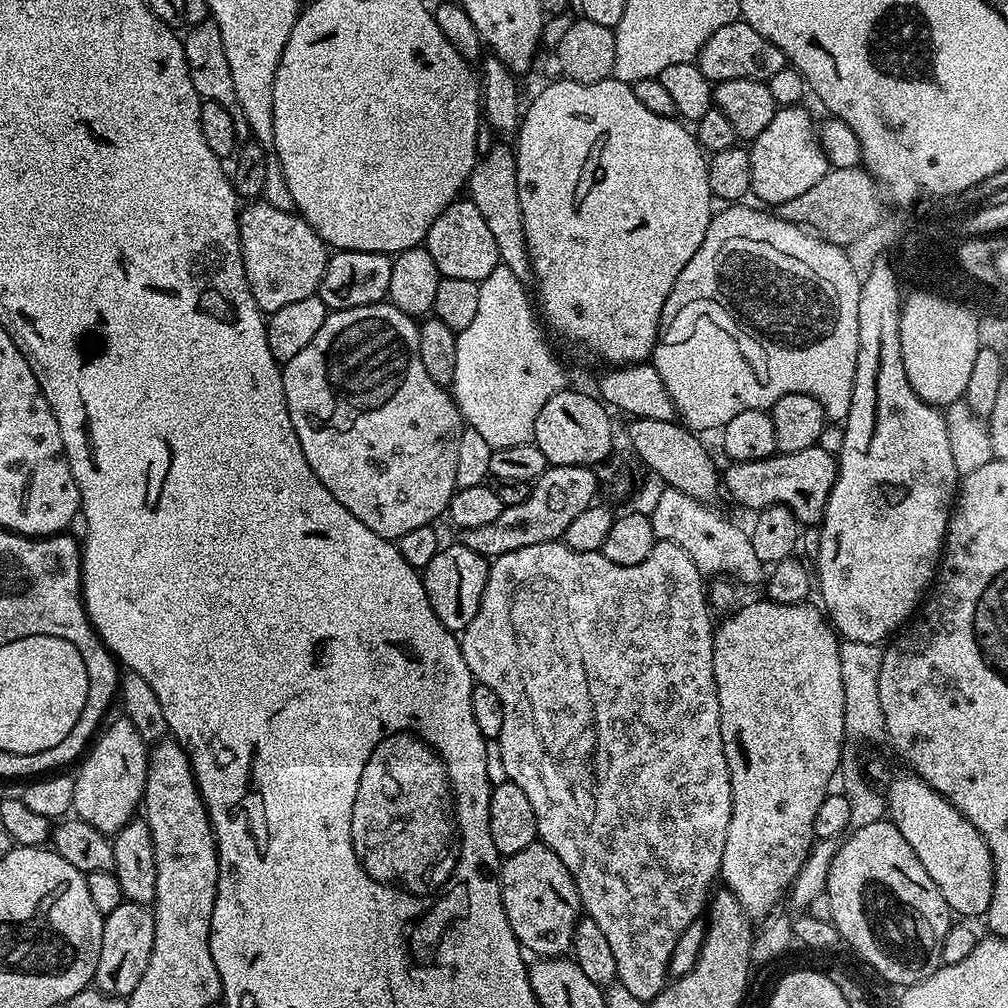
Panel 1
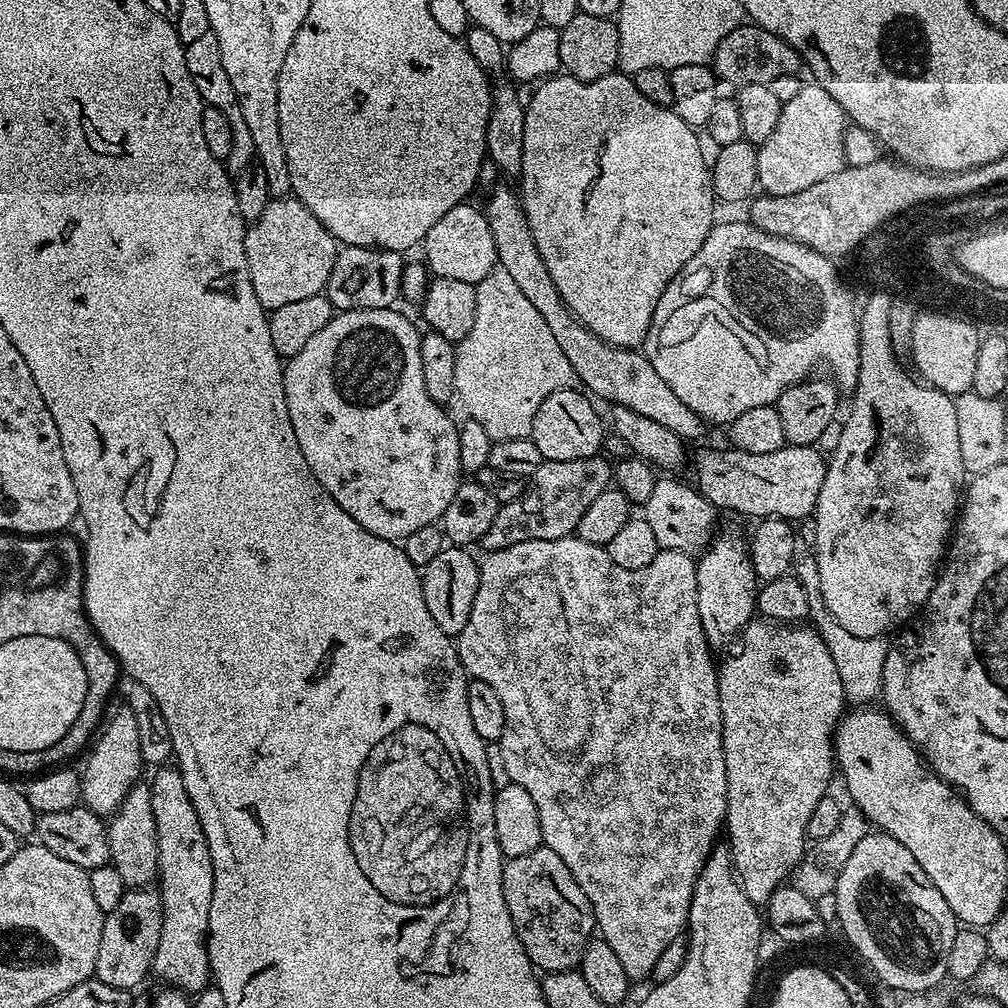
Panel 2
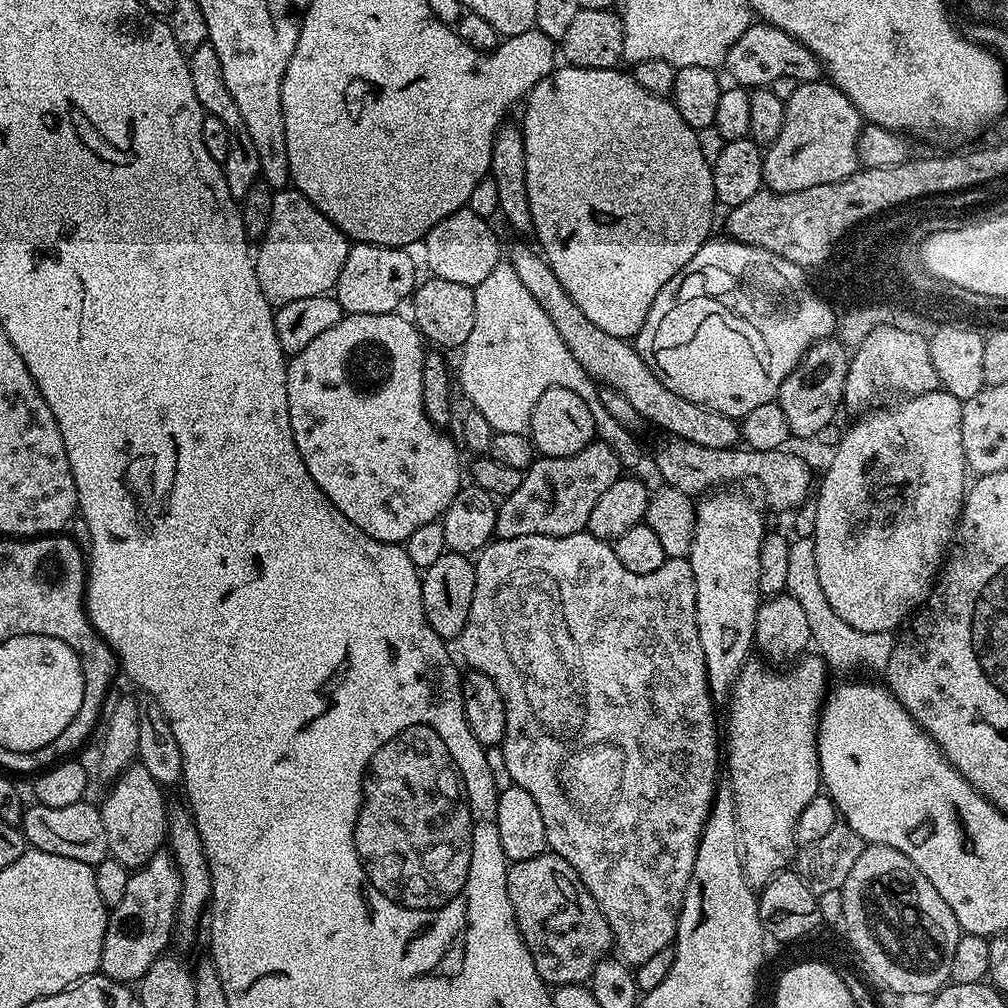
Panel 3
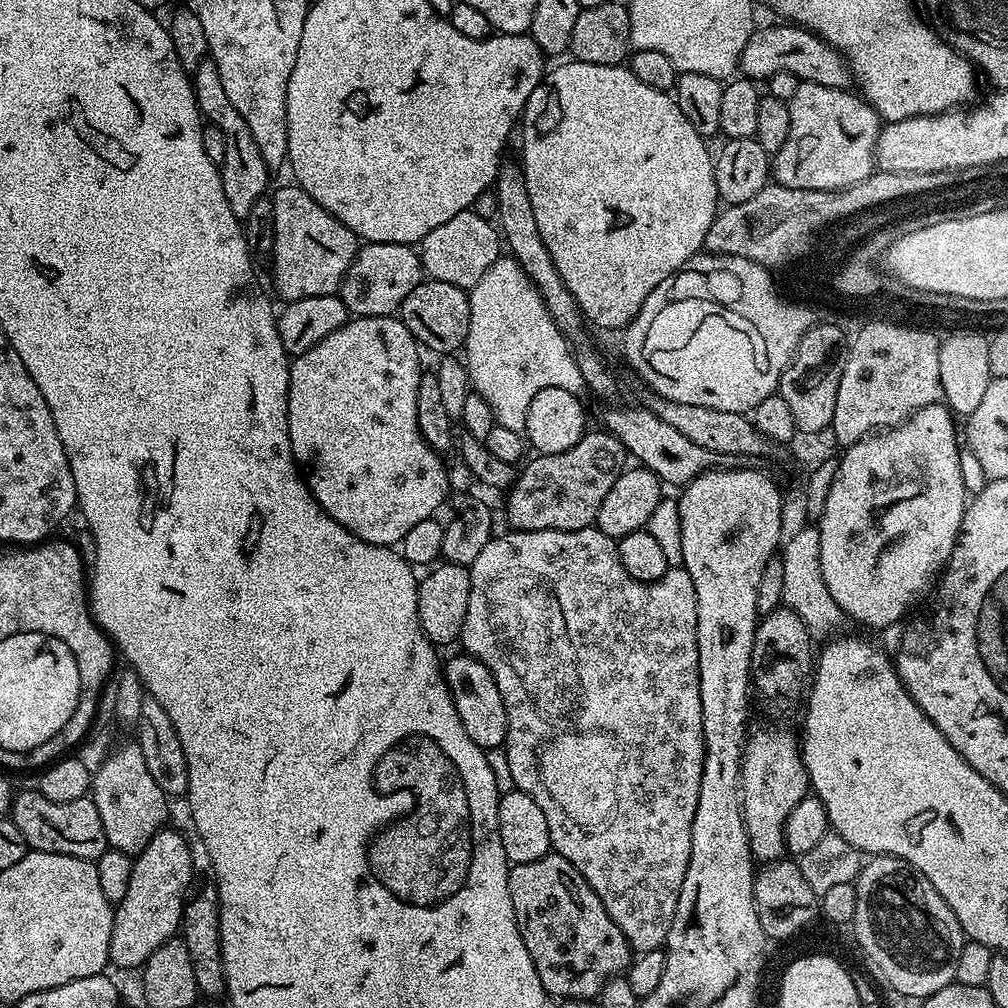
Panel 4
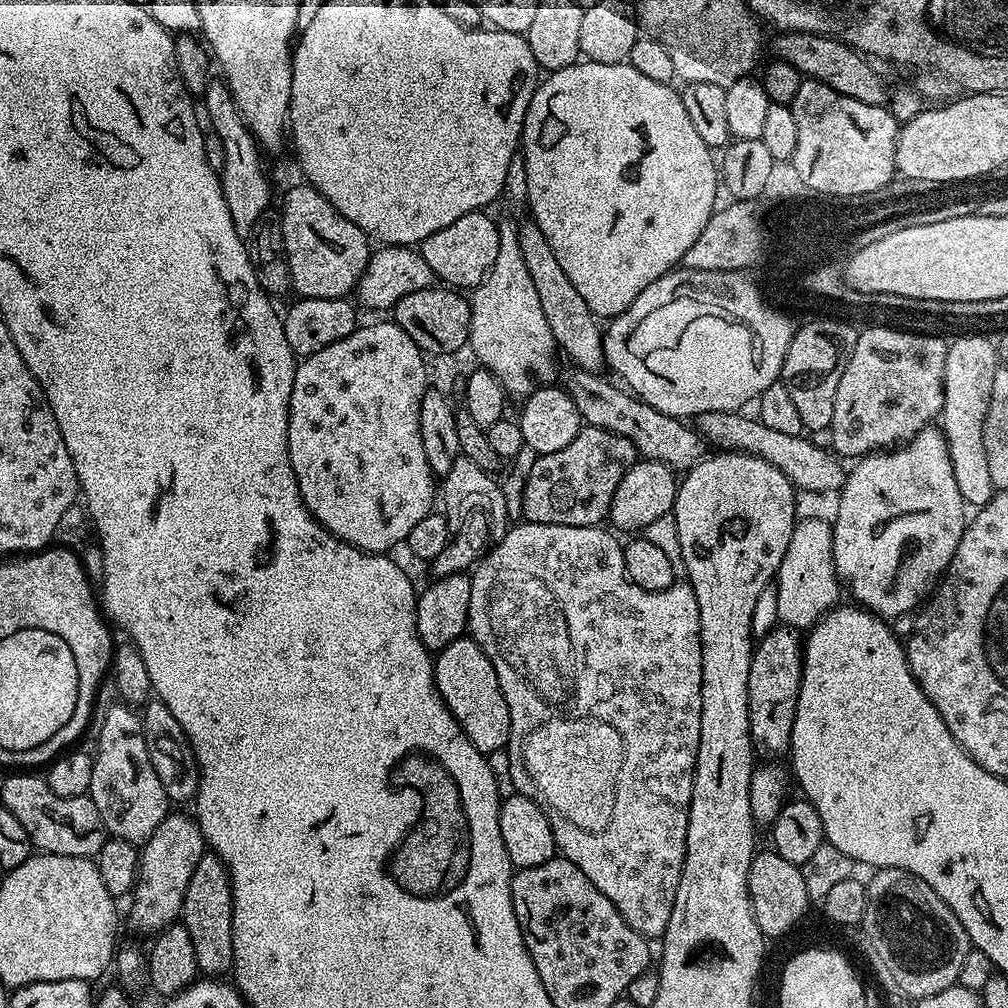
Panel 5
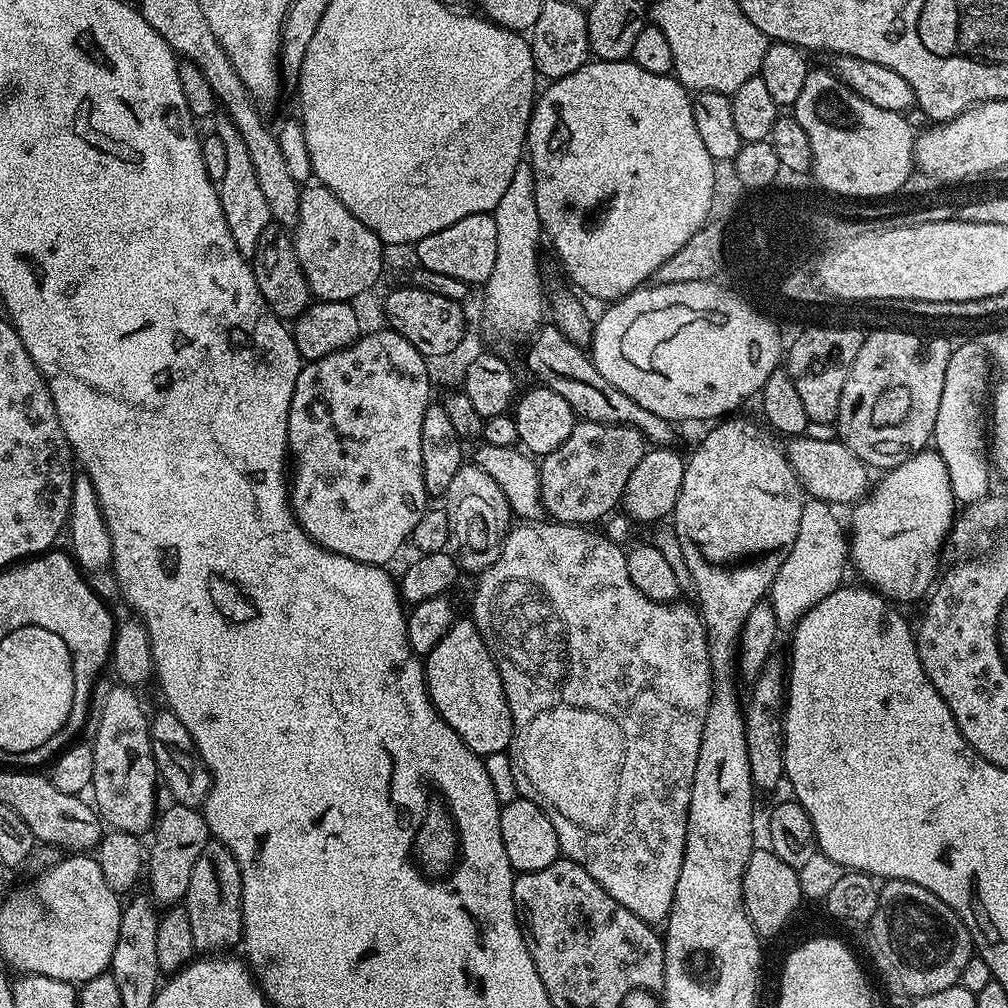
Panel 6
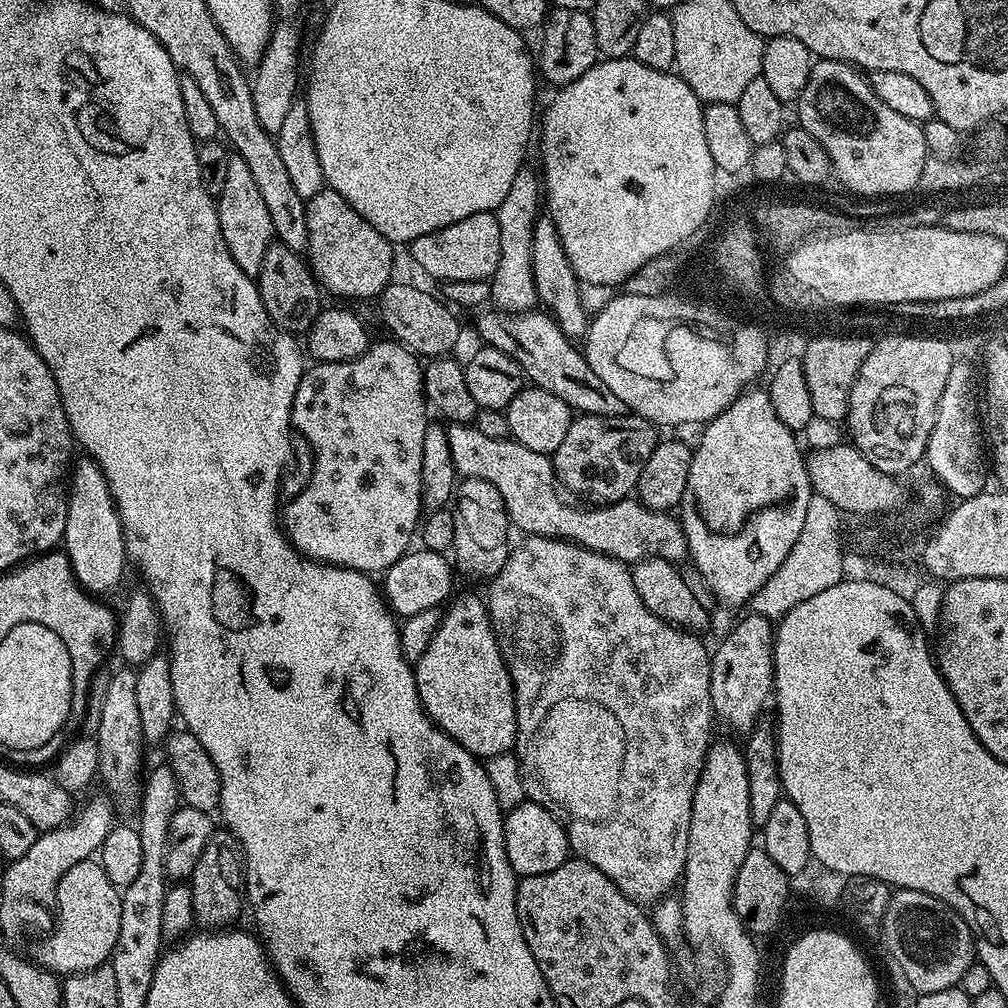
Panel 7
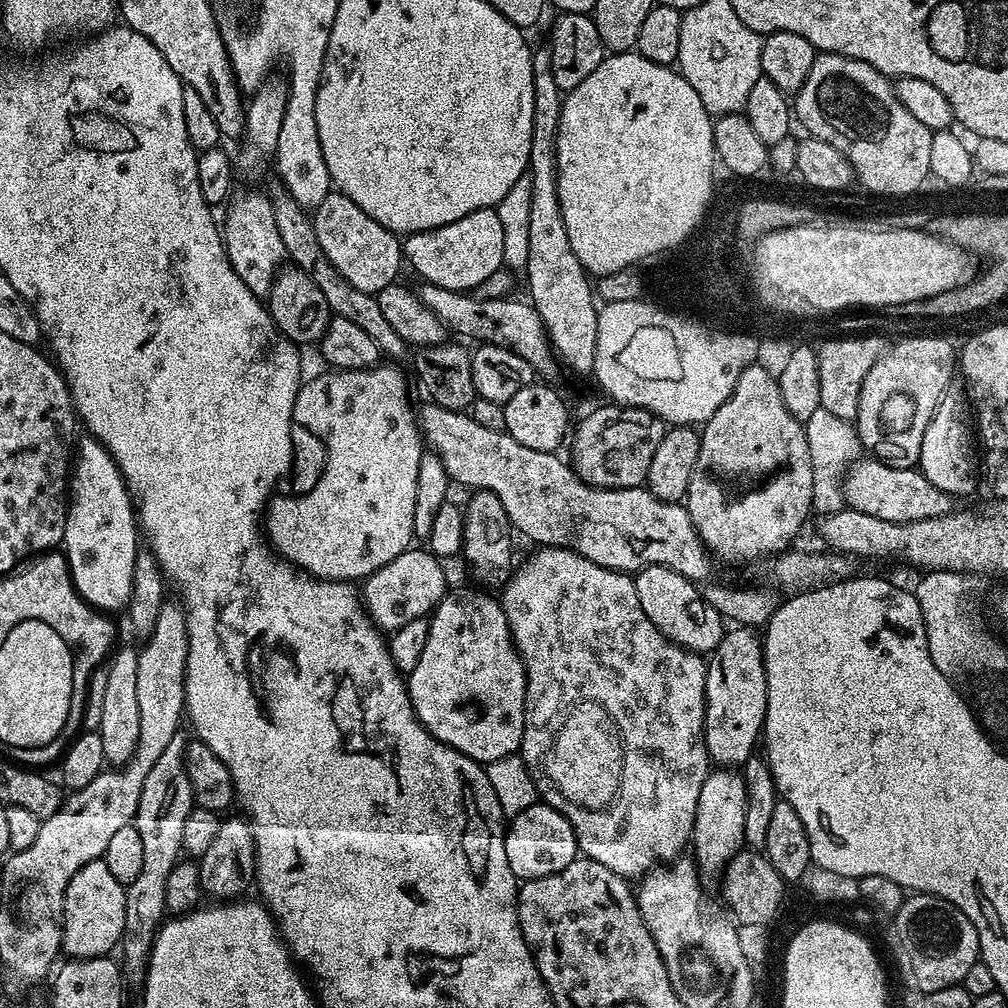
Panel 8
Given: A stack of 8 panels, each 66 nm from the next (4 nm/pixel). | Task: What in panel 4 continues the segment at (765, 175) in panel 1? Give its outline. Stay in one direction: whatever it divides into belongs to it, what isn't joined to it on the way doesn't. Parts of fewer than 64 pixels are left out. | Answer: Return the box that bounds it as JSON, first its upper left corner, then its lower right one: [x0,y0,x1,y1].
[770,84,882,190]

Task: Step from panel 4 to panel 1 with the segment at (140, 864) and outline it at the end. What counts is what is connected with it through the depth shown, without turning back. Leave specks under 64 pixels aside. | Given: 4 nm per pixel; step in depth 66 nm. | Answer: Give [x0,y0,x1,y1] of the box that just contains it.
[95,903,154,998]

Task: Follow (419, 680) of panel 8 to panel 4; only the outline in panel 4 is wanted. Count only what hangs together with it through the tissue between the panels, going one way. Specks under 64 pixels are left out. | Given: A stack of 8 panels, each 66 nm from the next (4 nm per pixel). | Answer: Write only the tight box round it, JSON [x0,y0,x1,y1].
[443,654,508,748]

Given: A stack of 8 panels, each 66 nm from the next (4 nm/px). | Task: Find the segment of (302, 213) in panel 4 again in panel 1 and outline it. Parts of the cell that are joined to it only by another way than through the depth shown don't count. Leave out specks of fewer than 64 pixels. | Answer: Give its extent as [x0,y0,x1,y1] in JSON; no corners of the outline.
[240,198,330,314]

